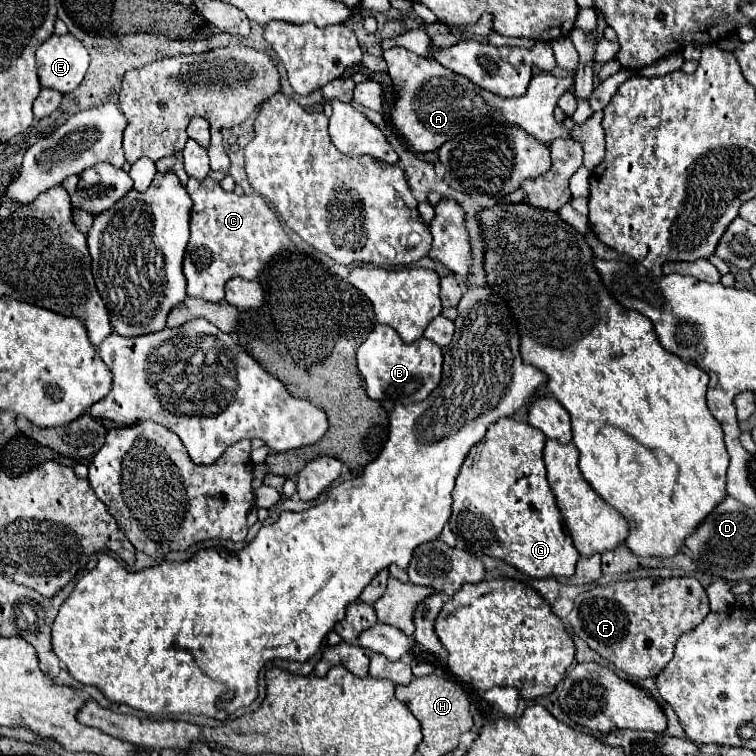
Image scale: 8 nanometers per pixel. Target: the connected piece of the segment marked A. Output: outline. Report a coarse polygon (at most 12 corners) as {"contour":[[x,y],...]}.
{"contour":[[382,51],[389,125],[419,153],[477,123],[521,127],[543,145],[571,77],[533,77],[499,97],[431,61]]}

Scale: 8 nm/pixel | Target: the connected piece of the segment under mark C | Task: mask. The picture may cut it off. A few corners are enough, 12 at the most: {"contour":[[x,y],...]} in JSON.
{"contour":[[189,179],[187,295],[225,301],[291,247],[261,195]]}

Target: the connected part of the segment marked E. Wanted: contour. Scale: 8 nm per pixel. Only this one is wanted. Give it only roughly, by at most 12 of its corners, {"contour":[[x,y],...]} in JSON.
{"contour":[[53,35],[37,49],[41,87],[75,91],[89,53],[75,37]]}

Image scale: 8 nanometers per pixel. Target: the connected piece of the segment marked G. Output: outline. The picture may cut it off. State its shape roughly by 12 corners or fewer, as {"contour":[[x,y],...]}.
{"contour":[[513,417],[463,461],[449,527],[535,579],[579,553],[545,439]]}

